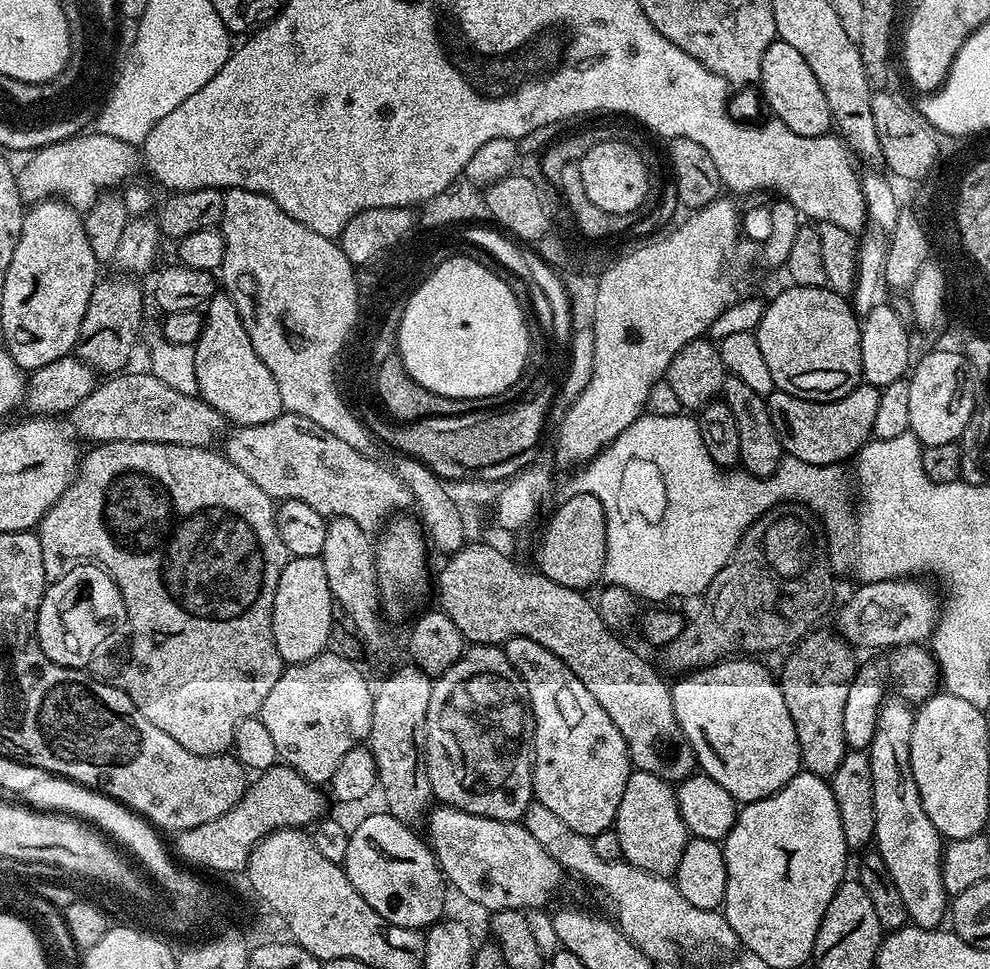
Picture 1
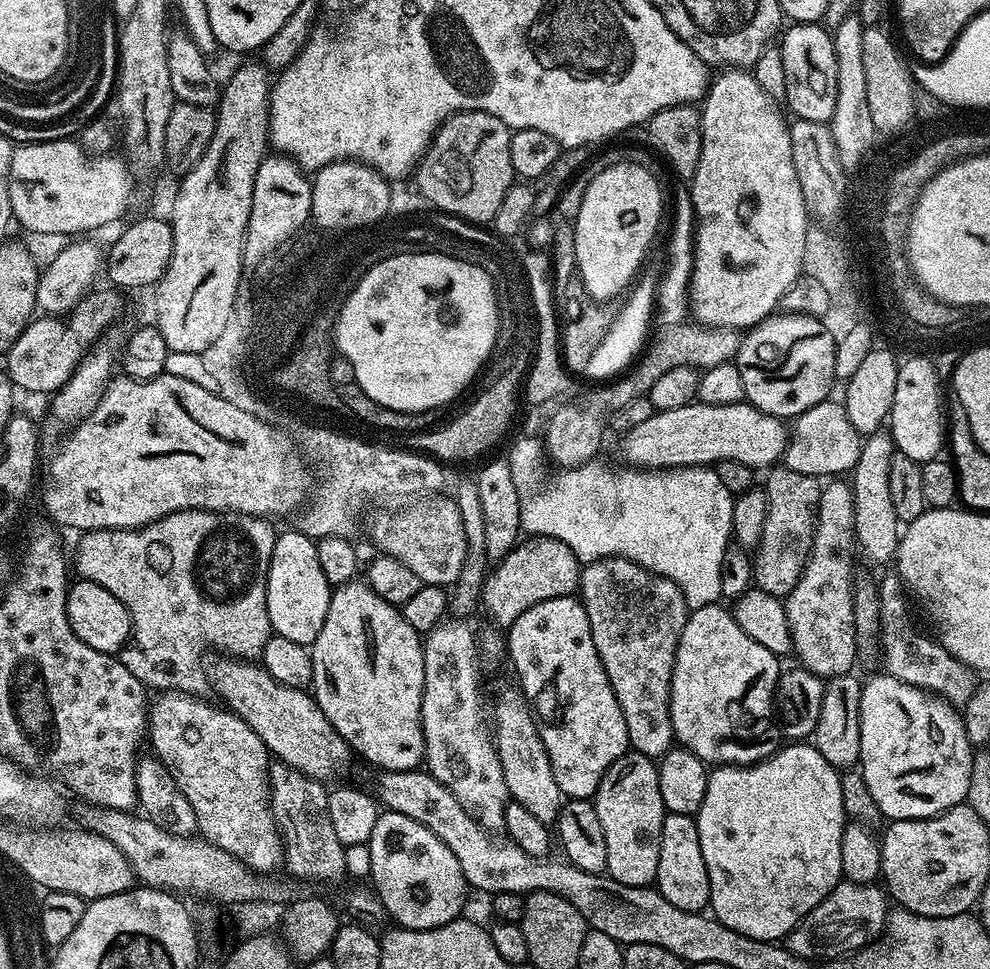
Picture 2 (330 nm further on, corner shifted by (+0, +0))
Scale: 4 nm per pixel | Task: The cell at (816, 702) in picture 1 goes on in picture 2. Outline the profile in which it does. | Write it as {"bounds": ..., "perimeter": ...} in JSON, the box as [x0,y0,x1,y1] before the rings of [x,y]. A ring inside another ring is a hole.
{"bounds":[784,478,858,678],"perimeter":[[[836,478],[825,483],[820,490],[820,505],[816,510],[816,533],[812,535],[812,553],[808,555],[808,565],[800,576],[798,586],[790,590],[784,600],[784,613],[788,619],[792,652],[797,656],[799,667],[821,678],[847,676],[858,664],[856,647],[856,627],[852,609],[852,546],[854,550],[854,502],[852,489],[843,479]]]}

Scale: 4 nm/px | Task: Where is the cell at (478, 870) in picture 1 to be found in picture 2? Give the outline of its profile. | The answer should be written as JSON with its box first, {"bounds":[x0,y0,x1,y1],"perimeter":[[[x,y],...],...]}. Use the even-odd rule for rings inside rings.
{"bounds":[212,658,354,782],"perimeter":[[[222,658],[212,672],[212,682],[215,688],[222,694],[228,702],[227,707],[241,716],[262,738],[262,742],[267,746],[269,753],[279,763],[289,764],[291,768],[298,769],[302,774],[306,774],[311,780],[329,782],[335,776],[340,776],[354,761],[354,753],[351,746],[344,741],[342,734],[334,730],[332,723],[322,714],[318,706],[316,697],[311,691],[303,688],[291,688],[285,684],[279,684],[266,669],[256,662],[239,662],[230,658]]]}

